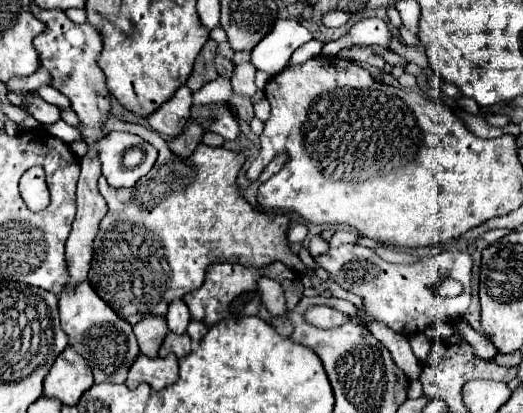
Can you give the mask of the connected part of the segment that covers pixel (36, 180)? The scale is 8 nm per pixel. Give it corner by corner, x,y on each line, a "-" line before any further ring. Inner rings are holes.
41,166
30,167
20,179
20,193
26,205
34,211
46,209
50,203
50,194
45,179
45,172

